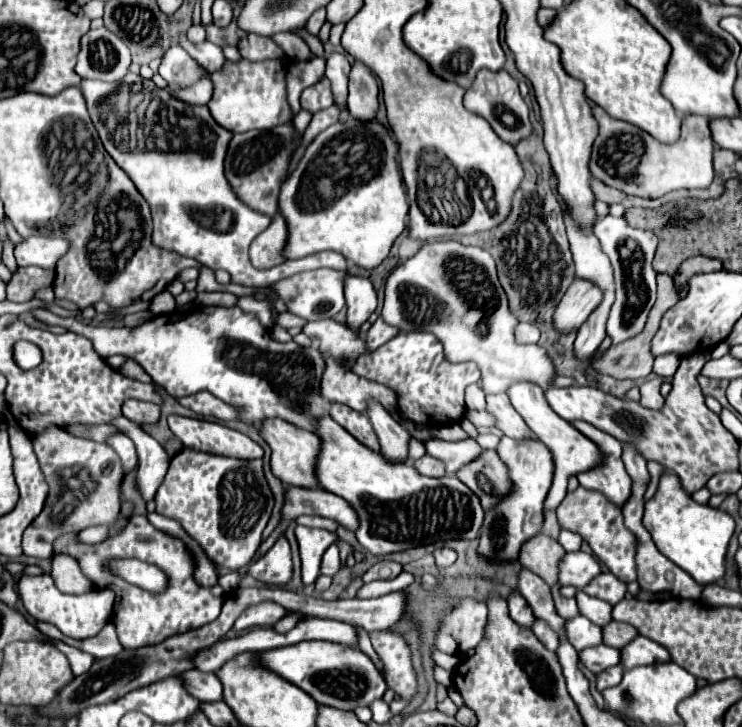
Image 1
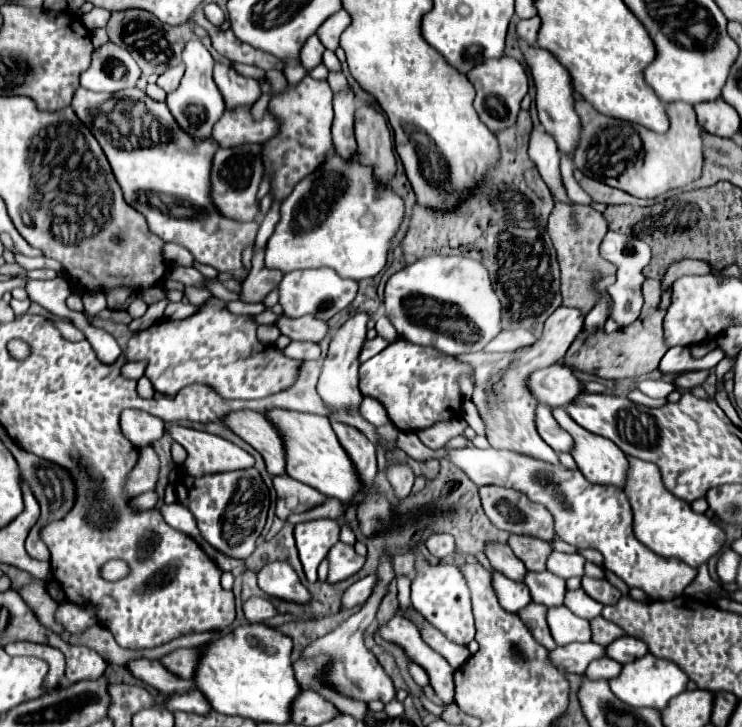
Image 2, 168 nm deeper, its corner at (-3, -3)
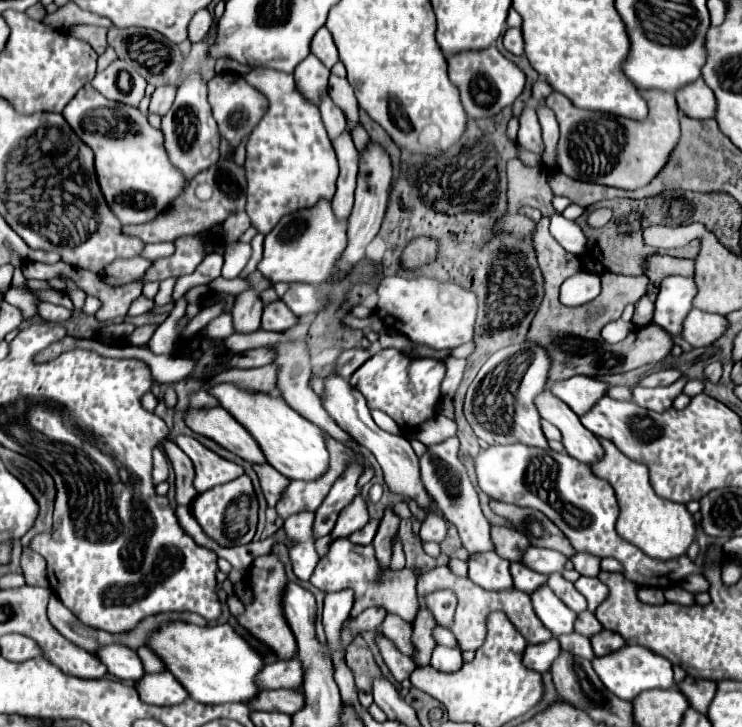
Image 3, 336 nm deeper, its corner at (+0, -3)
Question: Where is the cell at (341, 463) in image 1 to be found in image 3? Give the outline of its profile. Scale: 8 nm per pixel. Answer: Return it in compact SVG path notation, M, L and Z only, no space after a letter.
M216 384L210 388L210 396L214 396L226 412L230 412L238 422L242 422L242 426L252 434L256 444L262 448L266 462L270 466L274 466L286 478L290 478L290 480L314 480L314 478L320 478L328 470L328 450L324 444L324 430L318 430L318 426L314 426L312 422L302 418L282 398L264 394L264 392L246 392L236 384Z

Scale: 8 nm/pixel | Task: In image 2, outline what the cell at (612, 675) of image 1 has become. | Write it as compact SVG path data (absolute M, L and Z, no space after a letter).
M603 658L601 662L593 662L593 666L589 666L585 676L591 680L613 680L613 676L617 676L619 672L621 672L619 662L611 658Z

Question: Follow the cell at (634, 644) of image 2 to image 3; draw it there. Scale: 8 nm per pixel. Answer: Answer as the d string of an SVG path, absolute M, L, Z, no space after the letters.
M602 630L598 634L594 634L590 638L592 642L592 650L594 650L594 656L602 656L602 654L610 654L618 648L622 648L626 642L622 640L622 636L618 636L616 632L610 632L610 630Z

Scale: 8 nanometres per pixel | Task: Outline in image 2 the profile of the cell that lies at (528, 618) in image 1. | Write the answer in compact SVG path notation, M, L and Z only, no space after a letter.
M495 572L495 574L493 574L493 586L495 586L495 590L497 590L499 604L501 604L507 612L517 614L519 610L523 610L523 608L531 602L529 588L527 588L525 584L519 584L519 582L513 582L513 580L505 578L501 572Z

